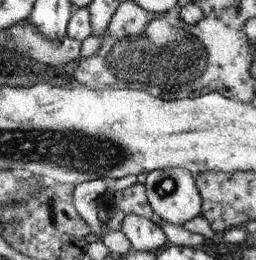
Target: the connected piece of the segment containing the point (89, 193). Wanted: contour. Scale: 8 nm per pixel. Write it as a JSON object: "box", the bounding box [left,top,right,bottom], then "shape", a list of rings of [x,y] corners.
{"box":[72,179,107,235],"shape":[[[95,179],[92,181],[85,181],[78,184],[73,190],[72,203],[79,216],[89,226],[90,233],[101,235],[101,223],[97,220],[97,208],[95,202],[97,198],[103,197],[104,192],[107,191],[106,182],[104,179]]]}

